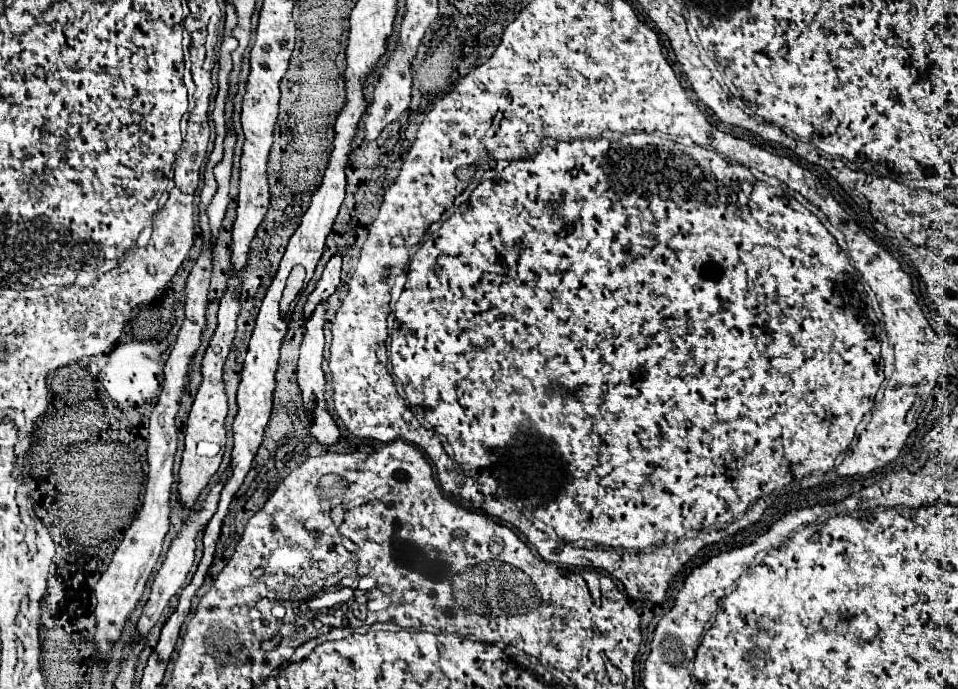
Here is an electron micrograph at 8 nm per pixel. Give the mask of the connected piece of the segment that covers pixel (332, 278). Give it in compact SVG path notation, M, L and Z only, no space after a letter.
M335 255L325 265L321 281L317 283L315 291L309 295L309 299L305 303L305 319L309 319L309 313L313 313L313 307L317 307L317 303L321 303L321 299L327 299L329 295L335 293L335 289L339 285L339 277L341 277L341 255Z

